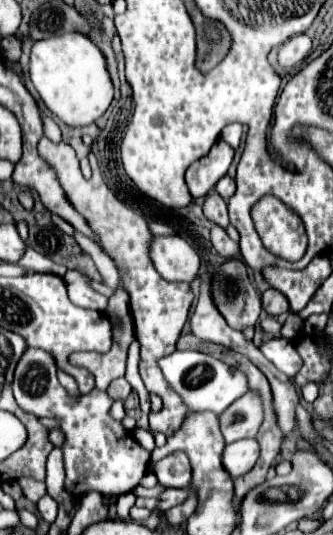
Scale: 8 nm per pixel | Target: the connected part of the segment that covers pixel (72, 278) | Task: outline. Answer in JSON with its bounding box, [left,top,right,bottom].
[64,270,108,312]

